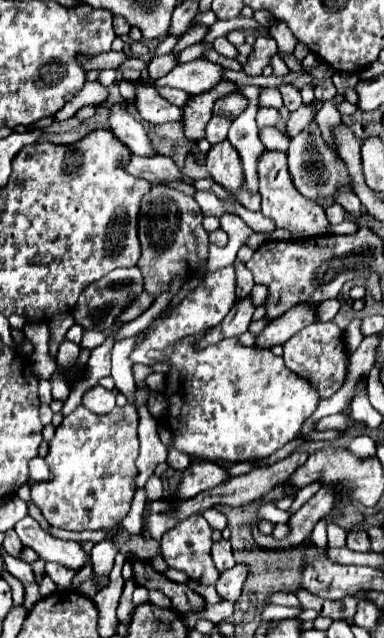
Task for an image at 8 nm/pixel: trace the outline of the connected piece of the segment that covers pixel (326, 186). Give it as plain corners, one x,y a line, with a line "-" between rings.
315,115
311,117
311,123
291,139
289,149
287,149
287,159
289,159
289,171
291,171
291,181
295,183
297,191
305,199
335,199
339,189
353,191
353,179
351,173
347,171
347,165
343,159
327,145
327,141
321,137
321,129
317,125

